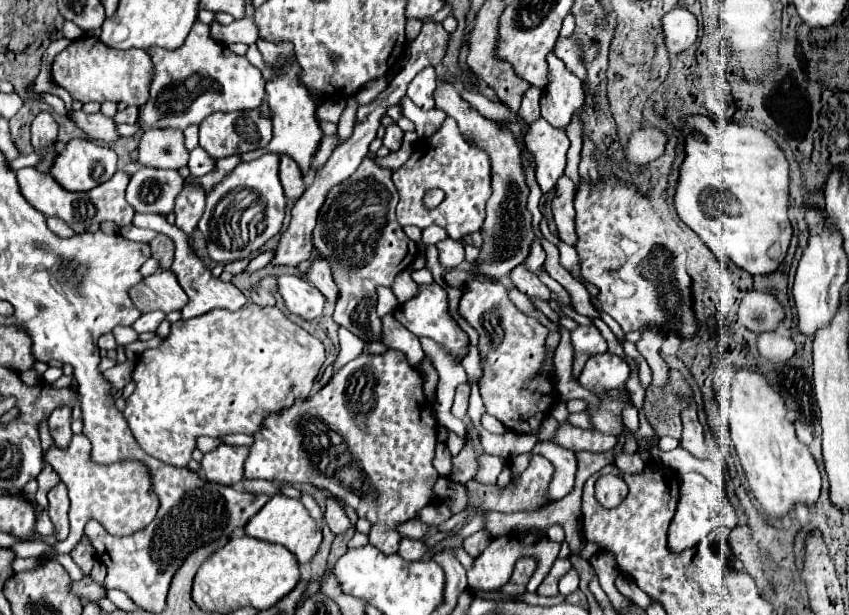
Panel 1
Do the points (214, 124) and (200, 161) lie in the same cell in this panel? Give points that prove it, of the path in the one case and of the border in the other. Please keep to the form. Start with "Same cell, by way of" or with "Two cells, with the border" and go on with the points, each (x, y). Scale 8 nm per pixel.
Two cells, with the border (199, 146), (205, 149), (205, 151), (209, 155), (211, 155), (212, 158), (215, 158), (217, 160)

